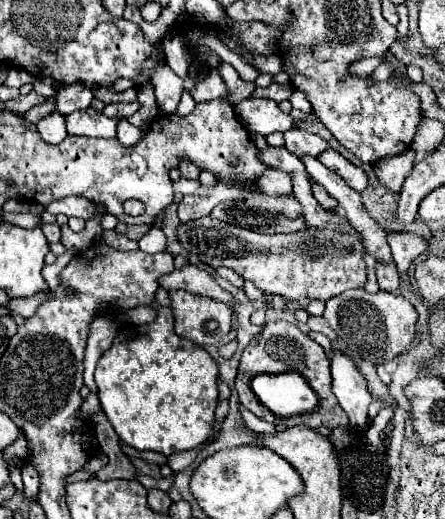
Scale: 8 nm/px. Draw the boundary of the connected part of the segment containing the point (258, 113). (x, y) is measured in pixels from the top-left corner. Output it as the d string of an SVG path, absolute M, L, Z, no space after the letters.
M245 98L235 106L235 114L249 132L263 136L271 132L285 132L293 126L293 118L283 114L277 102L267 98Z

